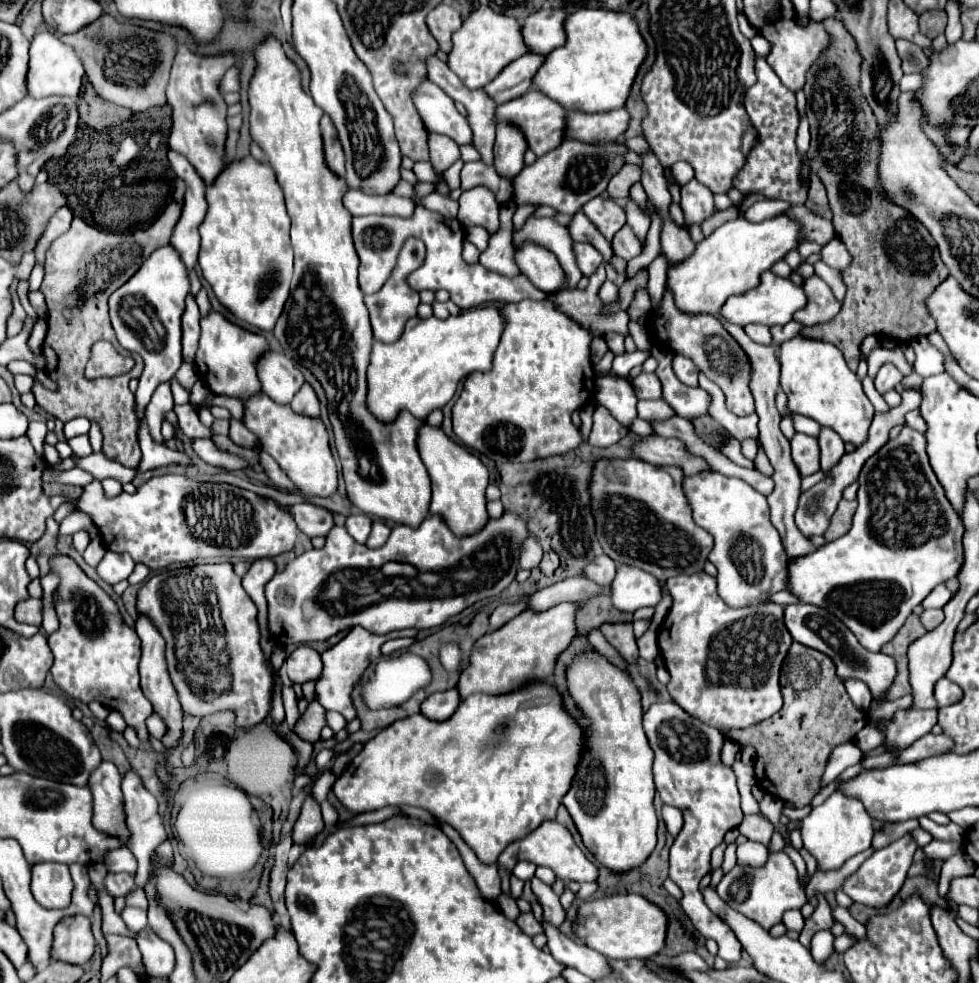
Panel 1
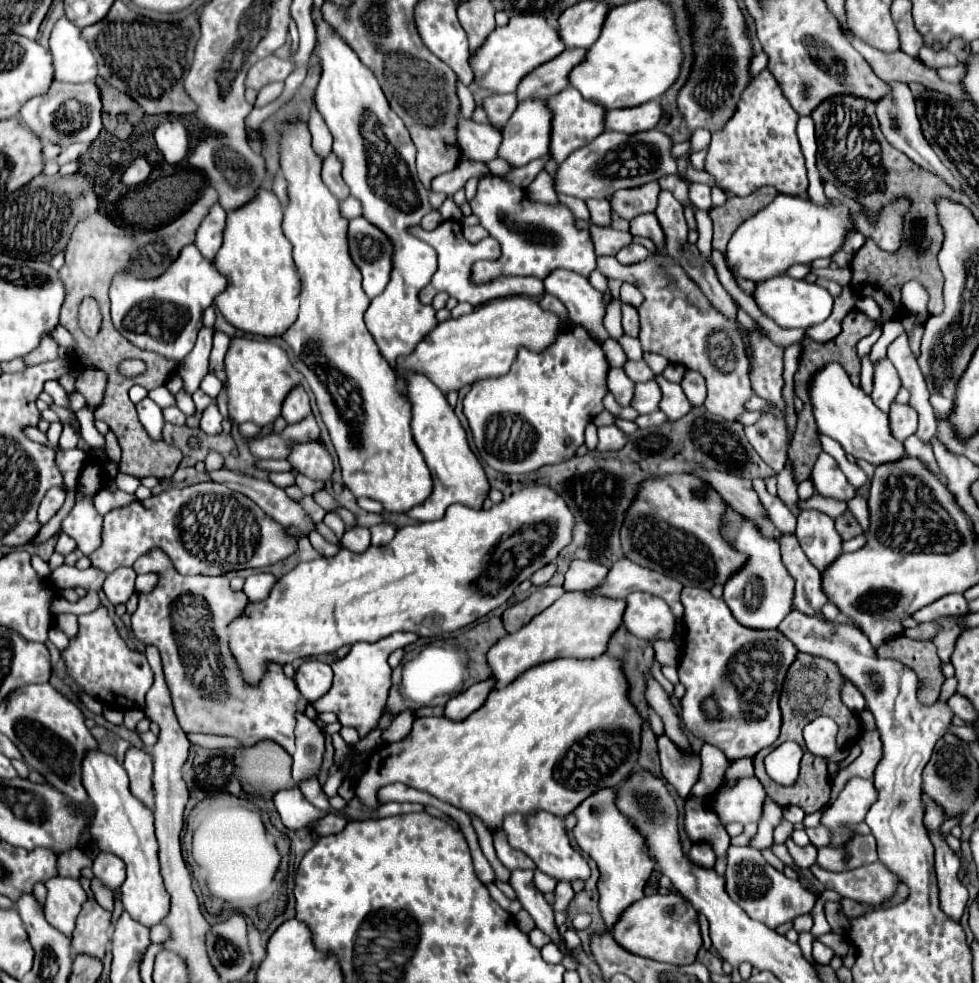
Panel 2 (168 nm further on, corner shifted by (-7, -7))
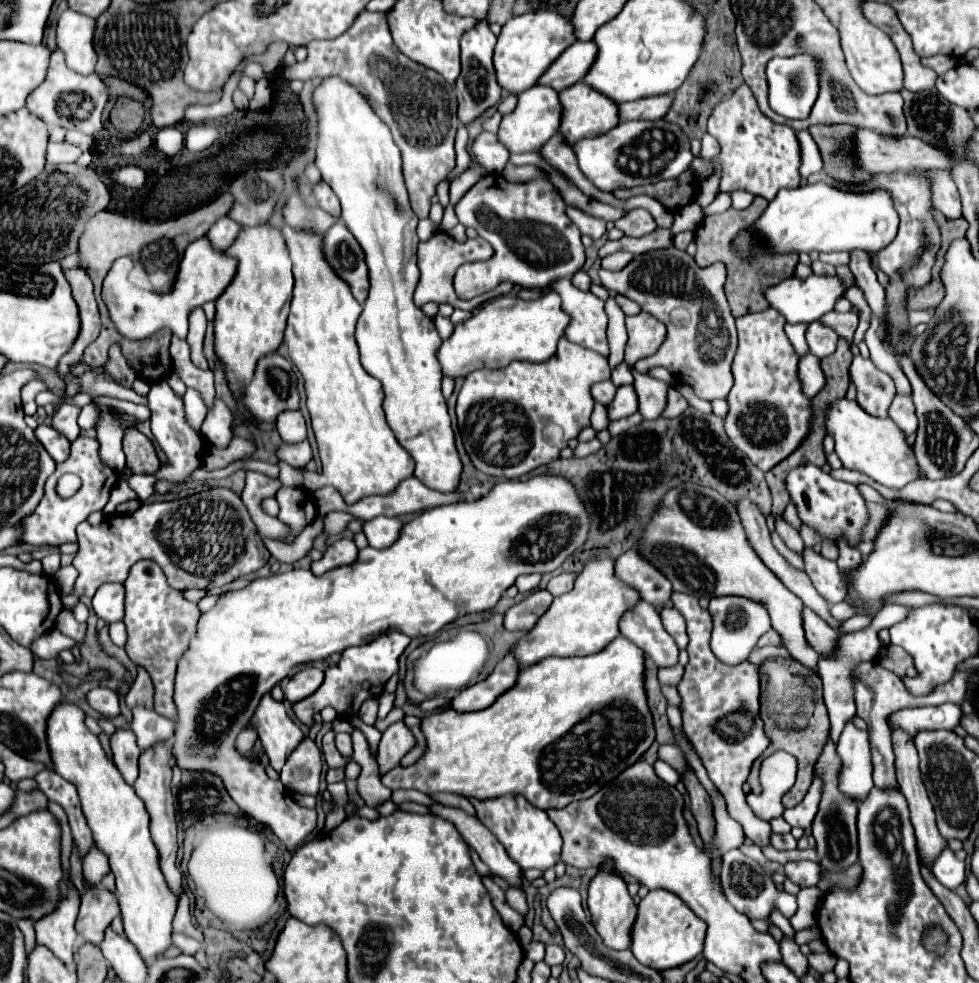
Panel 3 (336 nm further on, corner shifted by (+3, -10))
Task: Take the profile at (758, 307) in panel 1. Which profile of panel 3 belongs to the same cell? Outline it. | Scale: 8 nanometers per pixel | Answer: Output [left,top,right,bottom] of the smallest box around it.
[764,274,844,324]

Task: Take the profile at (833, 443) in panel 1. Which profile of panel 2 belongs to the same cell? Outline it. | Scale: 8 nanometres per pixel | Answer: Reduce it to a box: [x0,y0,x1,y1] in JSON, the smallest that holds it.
[810,453,856,503]

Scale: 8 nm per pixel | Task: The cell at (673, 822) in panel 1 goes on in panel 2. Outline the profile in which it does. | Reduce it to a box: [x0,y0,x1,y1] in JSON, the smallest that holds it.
[684,799,730,855]

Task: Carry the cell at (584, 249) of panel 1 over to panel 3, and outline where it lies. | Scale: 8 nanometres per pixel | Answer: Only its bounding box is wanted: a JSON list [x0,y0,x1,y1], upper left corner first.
[598,246,736,402]

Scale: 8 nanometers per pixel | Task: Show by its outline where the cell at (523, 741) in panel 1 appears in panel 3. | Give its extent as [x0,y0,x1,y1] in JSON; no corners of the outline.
[382,636,654,810]

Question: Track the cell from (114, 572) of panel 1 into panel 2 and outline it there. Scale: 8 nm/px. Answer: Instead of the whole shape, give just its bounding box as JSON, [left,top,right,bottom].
[102,567,136,605]

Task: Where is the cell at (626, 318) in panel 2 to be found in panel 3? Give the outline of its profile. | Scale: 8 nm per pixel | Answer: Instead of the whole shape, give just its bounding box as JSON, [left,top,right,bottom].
[624,312,666,366]

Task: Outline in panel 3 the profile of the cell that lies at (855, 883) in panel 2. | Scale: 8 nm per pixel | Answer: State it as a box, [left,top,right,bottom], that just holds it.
[784,860,822,888]

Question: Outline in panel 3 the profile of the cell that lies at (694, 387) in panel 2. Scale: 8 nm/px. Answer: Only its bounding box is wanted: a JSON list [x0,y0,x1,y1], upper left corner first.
[664,386,688,418]

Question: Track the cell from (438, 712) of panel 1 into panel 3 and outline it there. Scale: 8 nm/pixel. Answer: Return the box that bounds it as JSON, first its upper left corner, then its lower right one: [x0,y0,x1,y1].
[450,656,518,712]

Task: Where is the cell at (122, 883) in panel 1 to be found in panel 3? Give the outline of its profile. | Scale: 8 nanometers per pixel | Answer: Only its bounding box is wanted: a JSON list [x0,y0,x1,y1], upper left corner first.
[48,702,176,962]

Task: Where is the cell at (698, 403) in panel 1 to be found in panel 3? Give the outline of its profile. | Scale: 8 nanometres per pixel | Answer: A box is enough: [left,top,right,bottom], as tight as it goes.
[634,372,668,420]

